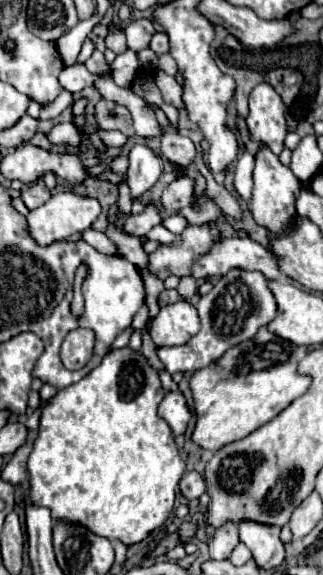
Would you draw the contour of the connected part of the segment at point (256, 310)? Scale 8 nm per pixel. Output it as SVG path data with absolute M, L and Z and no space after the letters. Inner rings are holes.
M233 268L225 276L217 278L211 292L199 298L197 312L201 318L201 330L183 346L163 346L157 348L159 360L165 364L167 372L195 372L199 368L209 366L217 358L225 354L227 348L237 346L245 340L251 340L259 326L269 324L277 312L275 296L269 290L269 280L259 272Z

